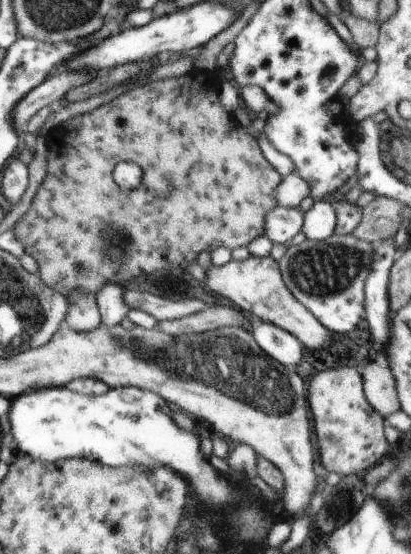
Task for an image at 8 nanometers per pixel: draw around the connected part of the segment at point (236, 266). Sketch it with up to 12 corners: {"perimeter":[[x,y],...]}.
{"perimeter":[[269,255],[230,259],[203,282],[253,320],[318,349],[330,331]]}

